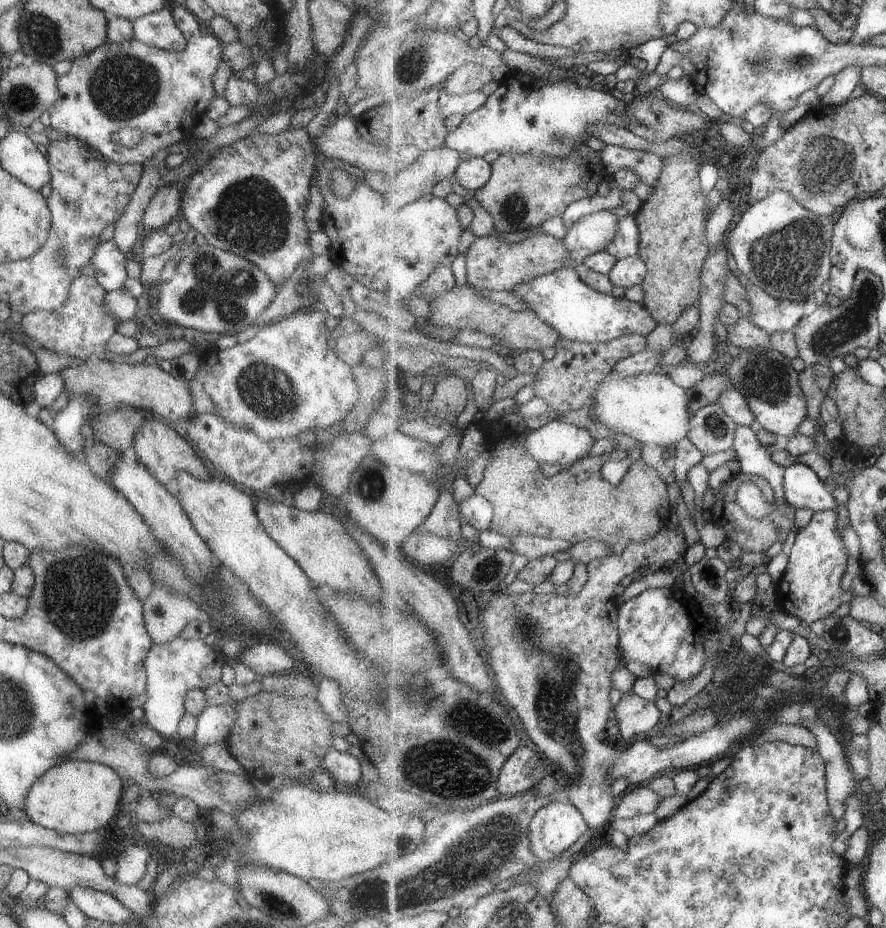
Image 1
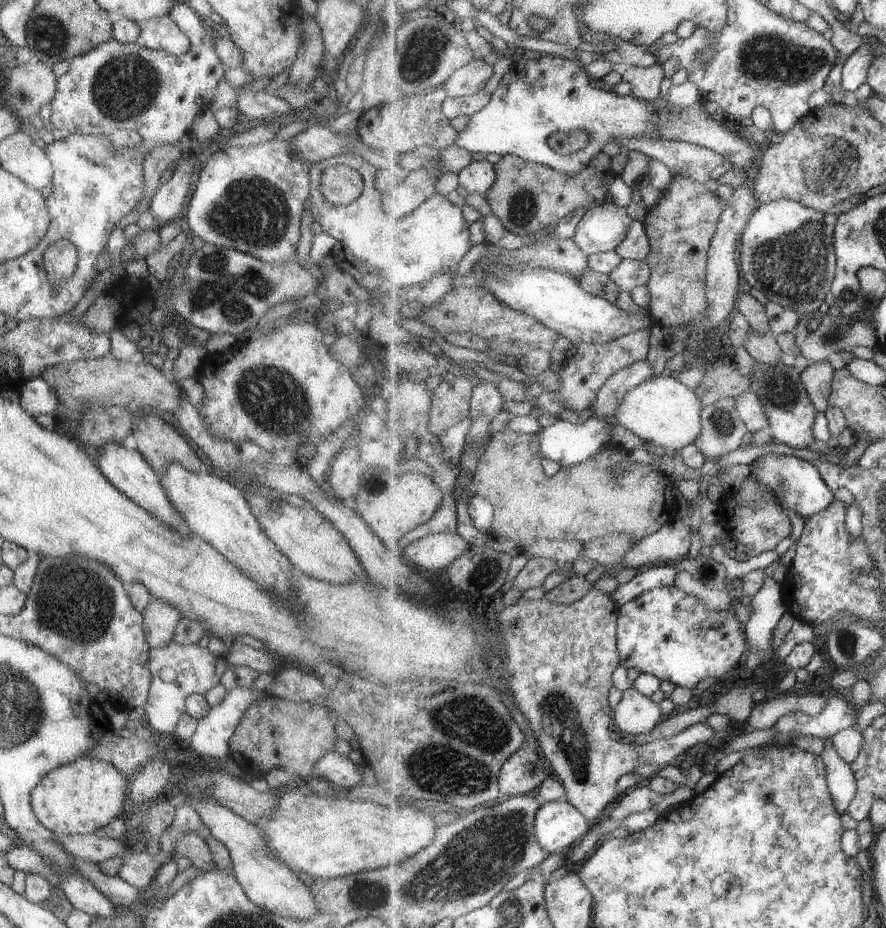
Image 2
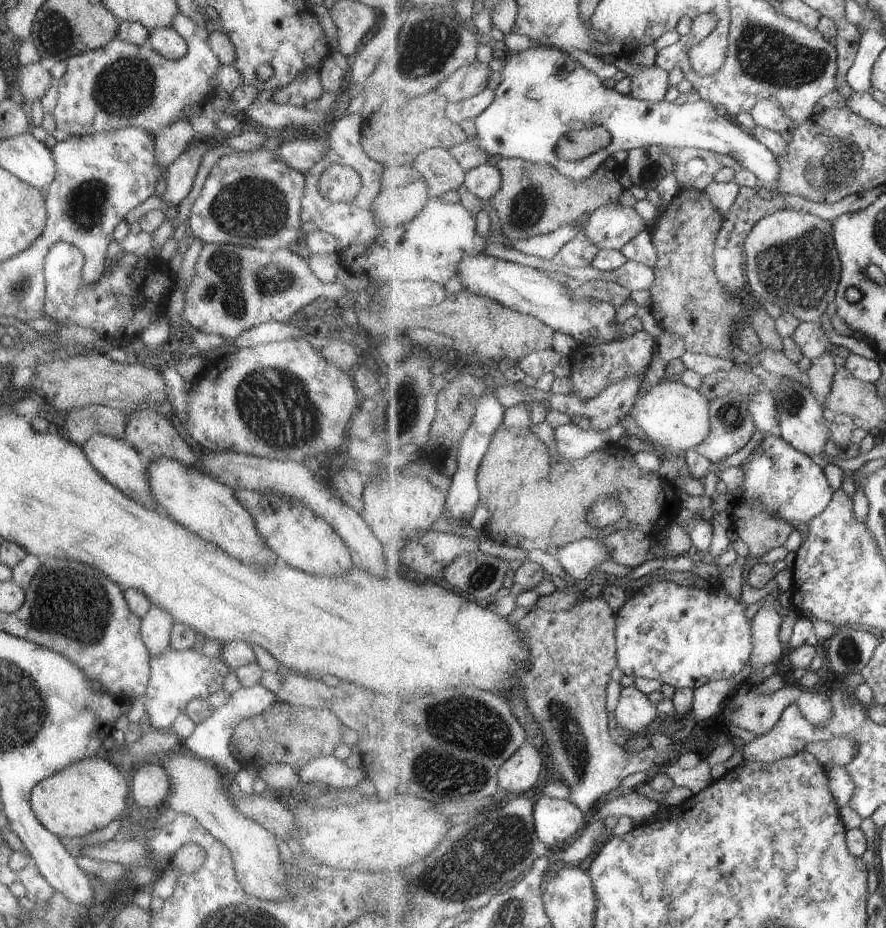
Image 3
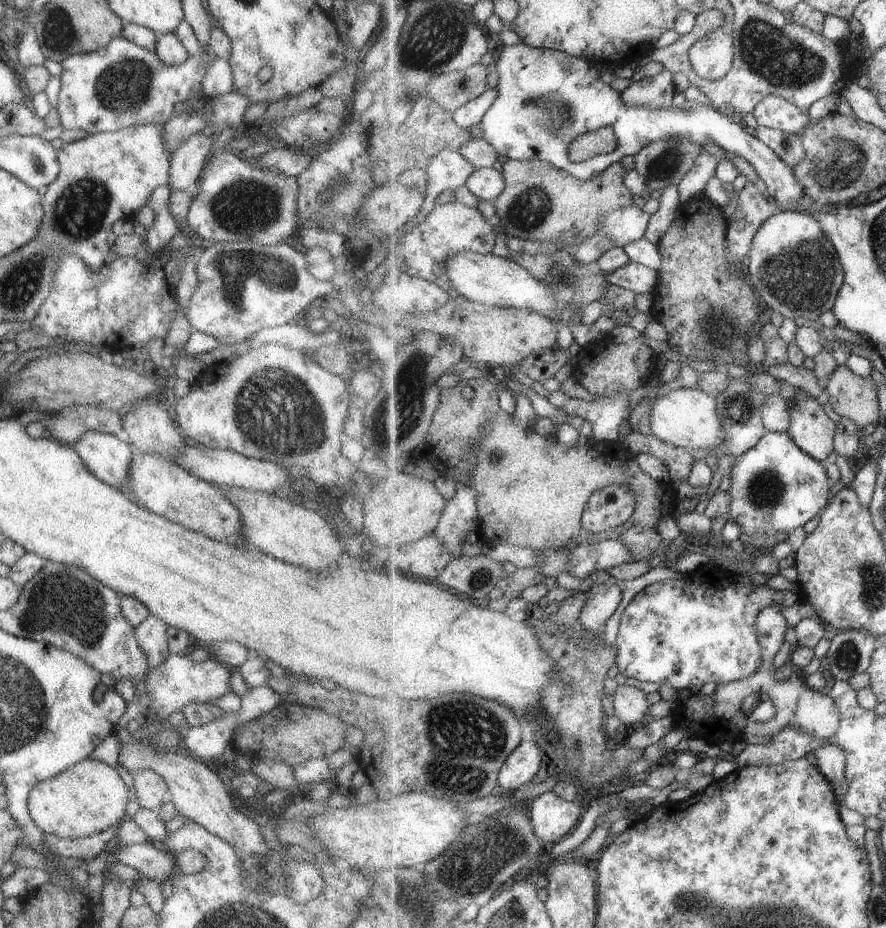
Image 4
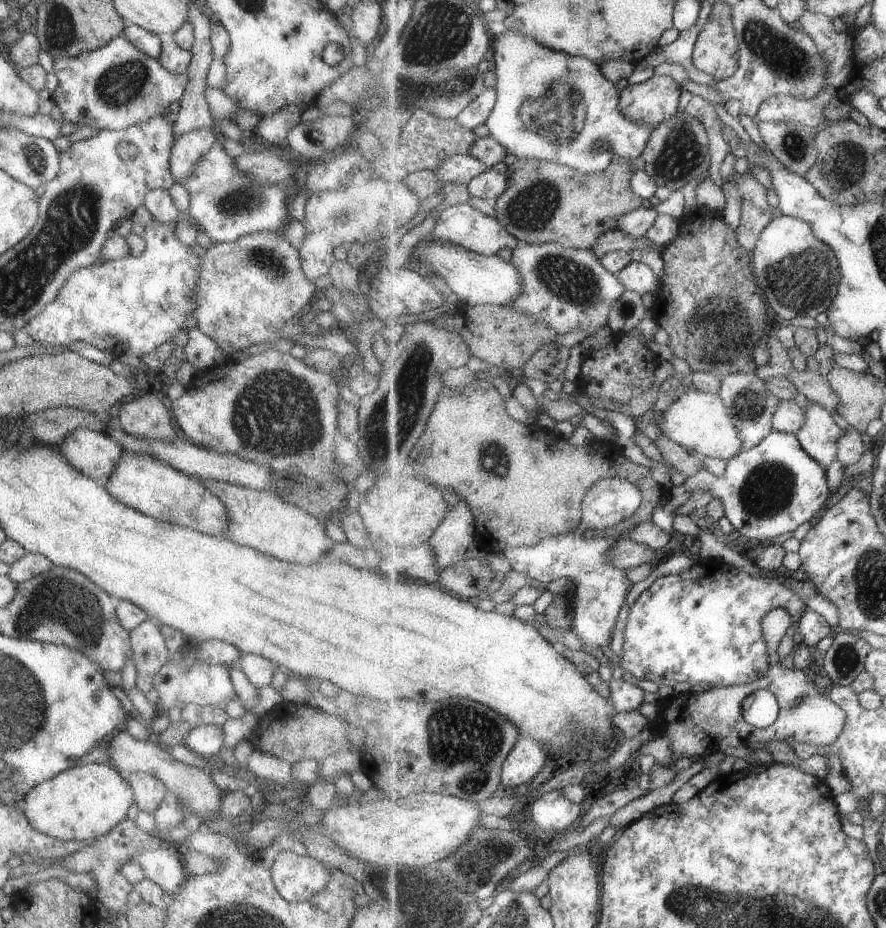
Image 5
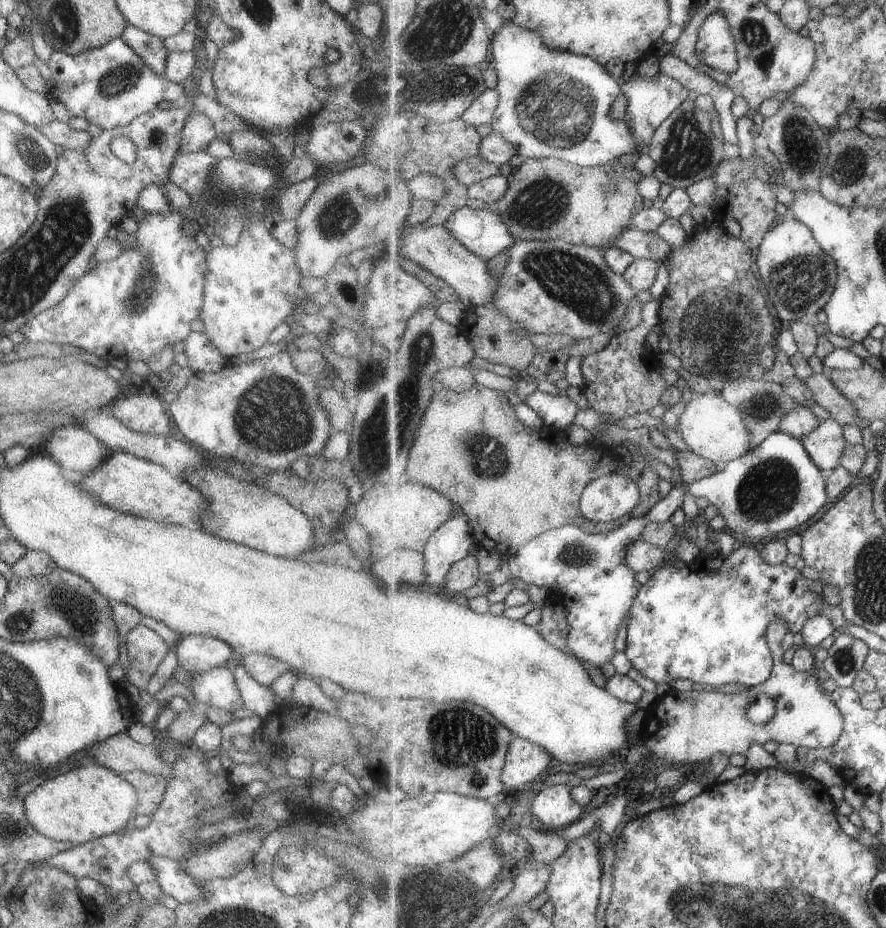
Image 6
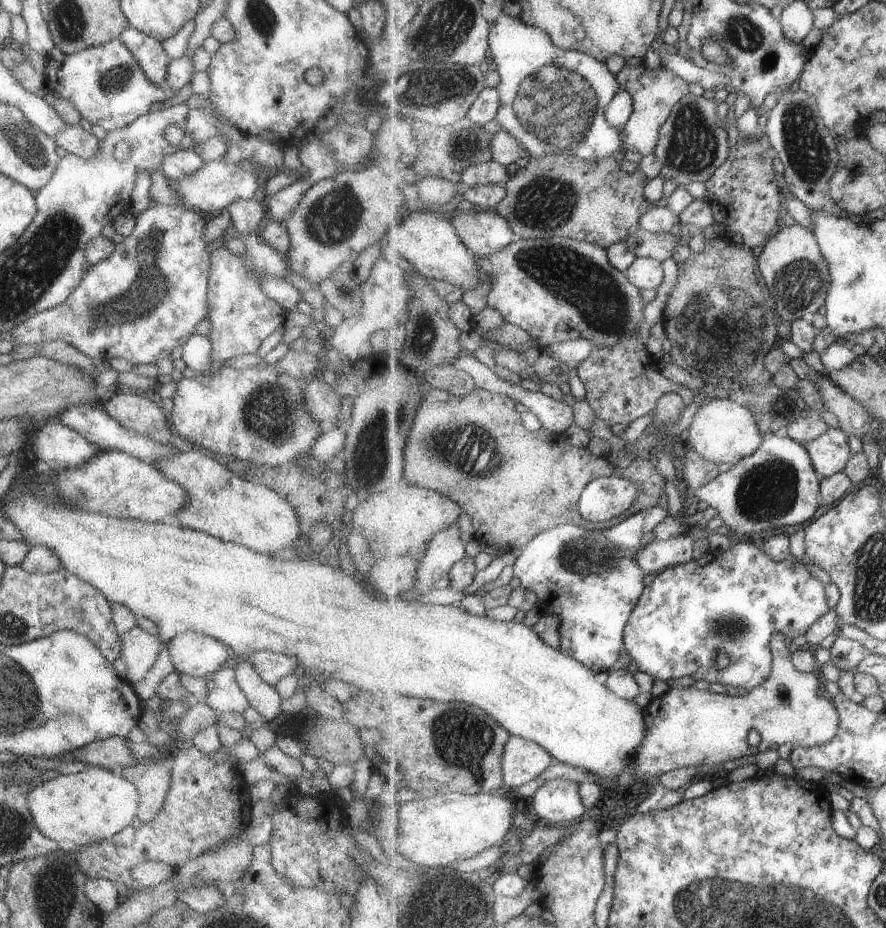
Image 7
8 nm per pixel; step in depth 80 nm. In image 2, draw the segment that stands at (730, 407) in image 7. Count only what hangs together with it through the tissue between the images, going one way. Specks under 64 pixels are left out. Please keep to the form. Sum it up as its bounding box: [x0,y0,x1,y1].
[615,373,704,451]

